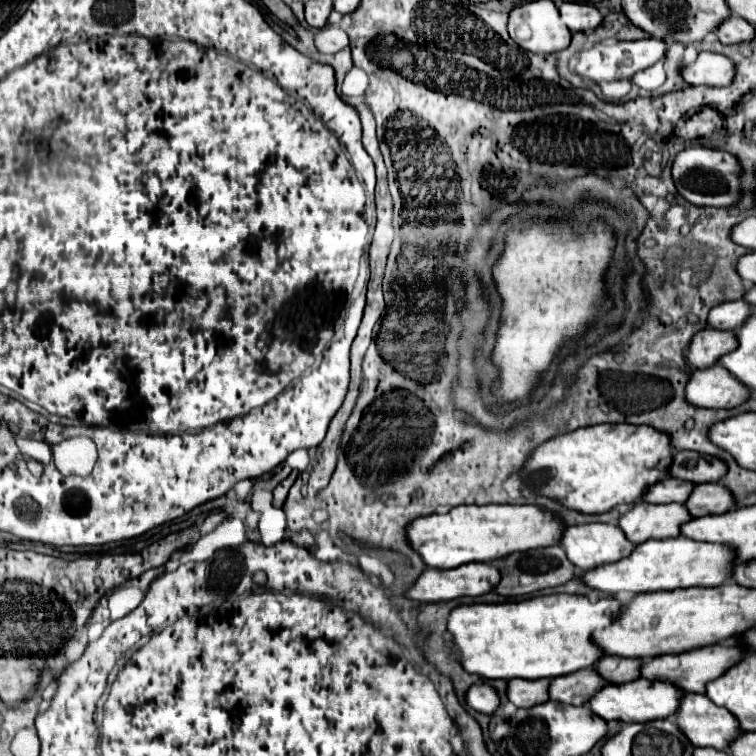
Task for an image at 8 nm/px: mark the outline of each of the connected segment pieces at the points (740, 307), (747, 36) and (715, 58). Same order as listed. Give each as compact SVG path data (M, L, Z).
M744 300L718 304L708 314L708 326L716 330L734 330L750 316L750 310L752 306L746 304Z
M732 14L732 16L726 18L726 22L716 26L714 34L722 44L738 44L738 42L752 40L754 38L754 28L746 20Z
M700 52L694 62L680 66L680 76L690 86L728 86L734 78L734 64L722 54Z

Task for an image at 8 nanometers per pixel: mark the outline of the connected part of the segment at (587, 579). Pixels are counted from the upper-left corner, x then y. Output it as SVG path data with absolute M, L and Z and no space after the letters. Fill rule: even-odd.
M666 538L666 540L646 540L638 544L630 556L602 564L588 572L578 572L576 578L588 588L616 594L620 590L630 592L658 592L658 590L676 590L692 586L720 586L730 578L734 552L728 546L714 546L708 542L690 542L688 538Z

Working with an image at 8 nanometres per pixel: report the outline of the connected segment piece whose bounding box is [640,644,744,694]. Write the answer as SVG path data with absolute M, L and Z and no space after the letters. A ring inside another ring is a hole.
M712 644L706 648L694 648L694 650L682 652L682 654L664 654L664 656L656 656L652 660L646 660L640 668L640 676L646 680L652 680L652 682L656 682L656 680L672 682L674 686L678 686L684 692L704 694L706 682L716 680L730 666L734 666L740 660L742 652L744 652L744 648L740 644Z

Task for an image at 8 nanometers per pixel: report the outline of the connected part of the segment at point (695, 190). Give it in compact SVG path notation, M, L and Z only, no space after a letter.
M688 146L680 150L672 162L672 180L678 194L696 206L732 206L740 198L738 160L722 150L704 146Z

